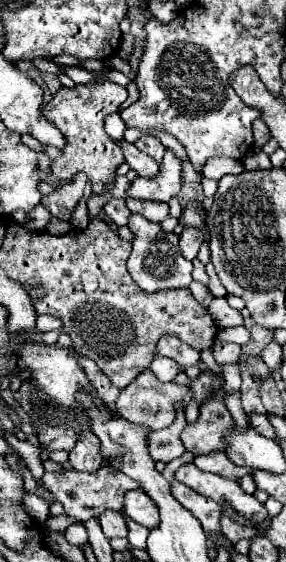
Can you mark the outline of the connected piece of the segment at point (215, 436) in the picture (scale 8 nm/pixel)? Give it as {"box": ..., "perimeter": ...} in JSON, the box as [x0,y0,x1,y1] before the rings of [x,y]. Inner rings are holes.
{"box":[180,400,232,456],"perimeter":[[[208,400],[200,406],[200,416],[194,424],[186,424],[180,438],[184,448],[194,456],[226,450],[226,436],[232,430],[232,416],[222,400]]]}

